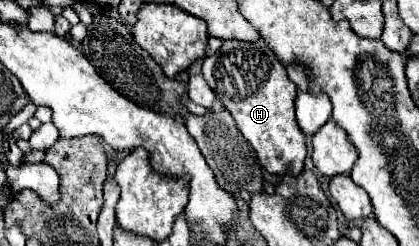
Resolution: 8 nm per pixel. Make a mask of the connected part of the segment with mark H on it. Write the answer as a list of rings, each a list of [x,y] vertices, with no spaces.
[[[224,40],[222,48],[204,58],[202,74],[208,86],[214,90],[218,100],[236,120],[240,134],[256,150],[260,164],[276,176],[286,172],[298,174],[304,168],[306,158],[306,136],[298,128],[294,116],[296,86],[286,74],[286,66],[276,58],[276,54],[262,42],[238,42]]]

